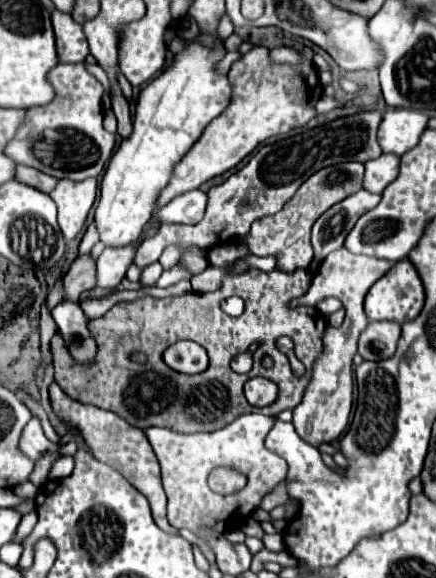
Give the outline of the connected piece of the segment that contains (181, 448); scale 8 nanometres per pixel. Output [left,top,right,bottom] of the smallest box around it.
[145,413,287,533]

